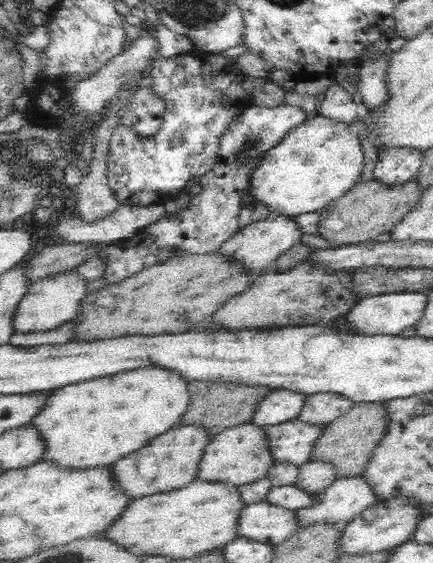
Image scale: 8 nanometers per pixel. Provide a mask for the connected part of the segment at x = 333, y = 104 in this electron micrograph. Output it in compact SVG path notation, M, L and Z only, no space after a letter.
M331 83L320 98L320 115L355 127L357 121L358 98L347 93L338 83Z

